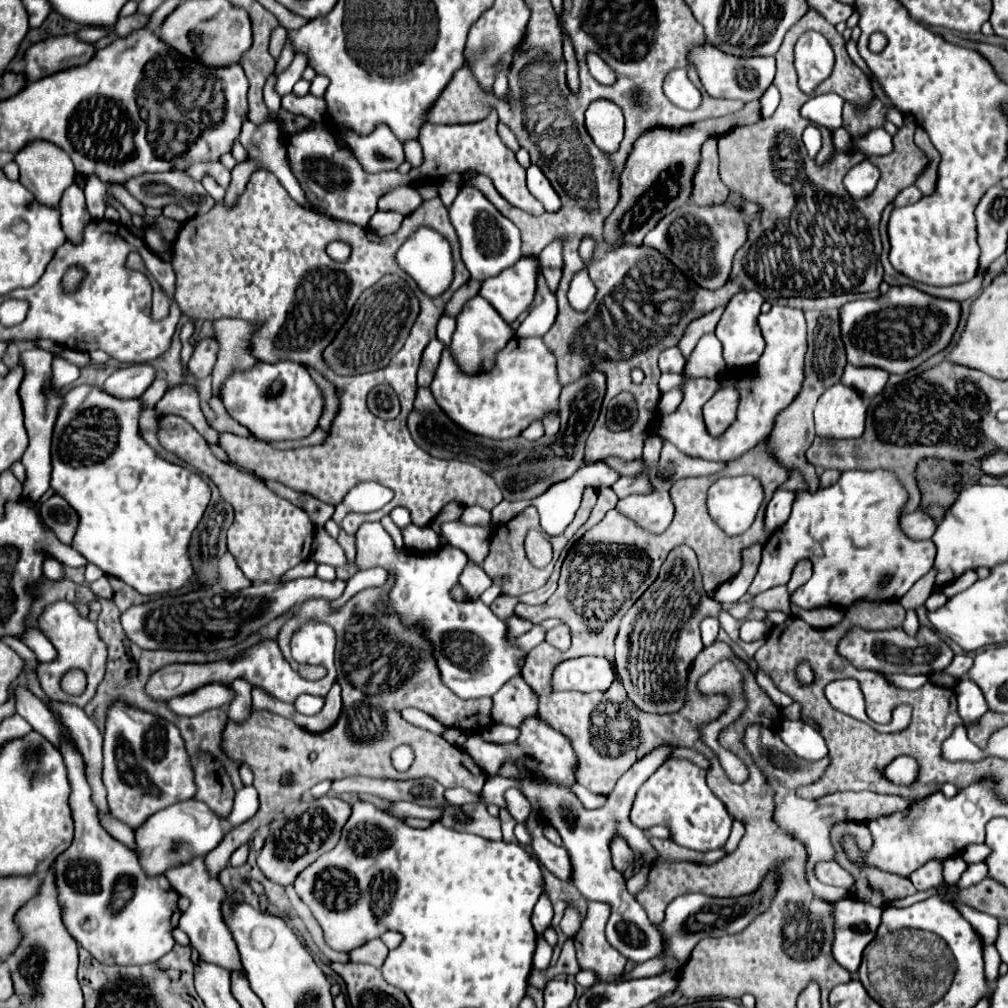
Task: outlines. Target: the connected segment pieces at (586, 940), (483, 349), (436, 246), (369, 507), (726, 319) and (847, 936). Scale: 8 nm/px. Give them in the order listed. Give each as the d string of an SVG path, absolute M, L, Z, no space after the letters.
M589 902L589 910L581 930L577 932L575 950L583 970L597 974L599 982L619 982L625 974L627 958L621 956L605 938L609 906Z
M475 296L465 304L463 312L457 316L457 330L453 334L453 340L449 344L449 352L453 360L457 360L457 366L465 374L479 374L489 372L495 364L495 356L507 346L507 342L515 336L511 326L501 318L501 314L481 296Z
M419 228L407 242L404 242L395 254L395 260L411 277L421 290L429 296L439 296L445 292L453 280L453 258L449 242L431 228Z
M361 482L343 498L341 504L335 506L333 520L341 524L345 514L351 512L374 512L383 508L387 502L391 502L393 490L385 488L377 482Z
M749 290L749 292L739 292L727 304L727 308L725 308L725 312L723 312L723 316L717 324L717 330L715 330L715 336L723 344L723 358L727 362L727 368L753 366L761 358L761 354L765 350L765 340L761 336L757 316L759 316L759 310L761 310L763 302L765 302L765 298L759 292Z
M839 900L835 906L833 956L849 972L857 972L865 946L875 938L883 908L861 900Z

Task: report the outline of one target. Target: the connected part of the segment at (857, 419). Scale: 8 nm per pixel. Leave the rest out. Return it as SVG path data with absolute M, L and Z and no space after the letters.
M841 382L833 384L825 390L815 408L817 436L859 438L865 430L867 406L869 402L865 402L855 388Z

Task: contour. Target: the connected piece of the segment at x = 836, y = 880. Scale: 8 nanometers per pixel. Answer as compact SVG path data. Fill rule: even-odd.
M821 862L821 864L817 864L815 874L817 874L817 878L821 882L831 884L831 886L843 886L843 888L851 890L851 886L855 884L853 876L845 868L841 868L837 862Z

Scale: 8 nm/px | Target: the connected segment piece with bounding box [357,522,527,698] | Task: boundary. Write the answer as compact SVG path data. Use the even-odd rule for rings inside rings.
M367 522L357 530L357 566L383 566L387 570L395 570L397 580L391 590L393 608L399 612L405 624L419 624L425 630L425 636L433 642L435 660L447 688L451 688L459 698L483 698L483 696L493 696L505 682L521 674L527 652L517 648L513 642L509 642L507 624L499 620L491 612L491 608L485 606L481 600L455 602L451 598L449 592L459 582L457 578L465 564L467 564L465 554L459 548L451 548L451 546L435 550L431 554L409 554L407 550L397 550L393 546L391 536L383 530L379 522Z

